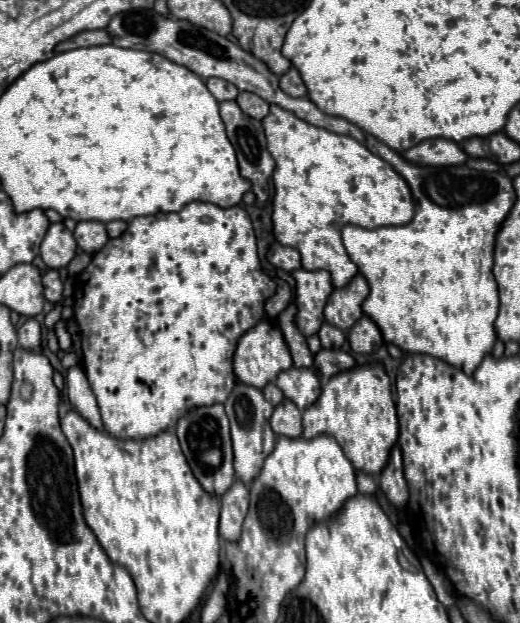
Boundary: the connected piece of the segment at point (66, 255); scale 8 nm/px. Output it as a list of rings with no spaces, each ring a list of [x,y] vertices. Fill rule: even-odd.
[[[53,223],[41,243],[41,257],[47,267],[61,269],[67,267],[75,257],[77,243],[73,233],[63,223]]]

